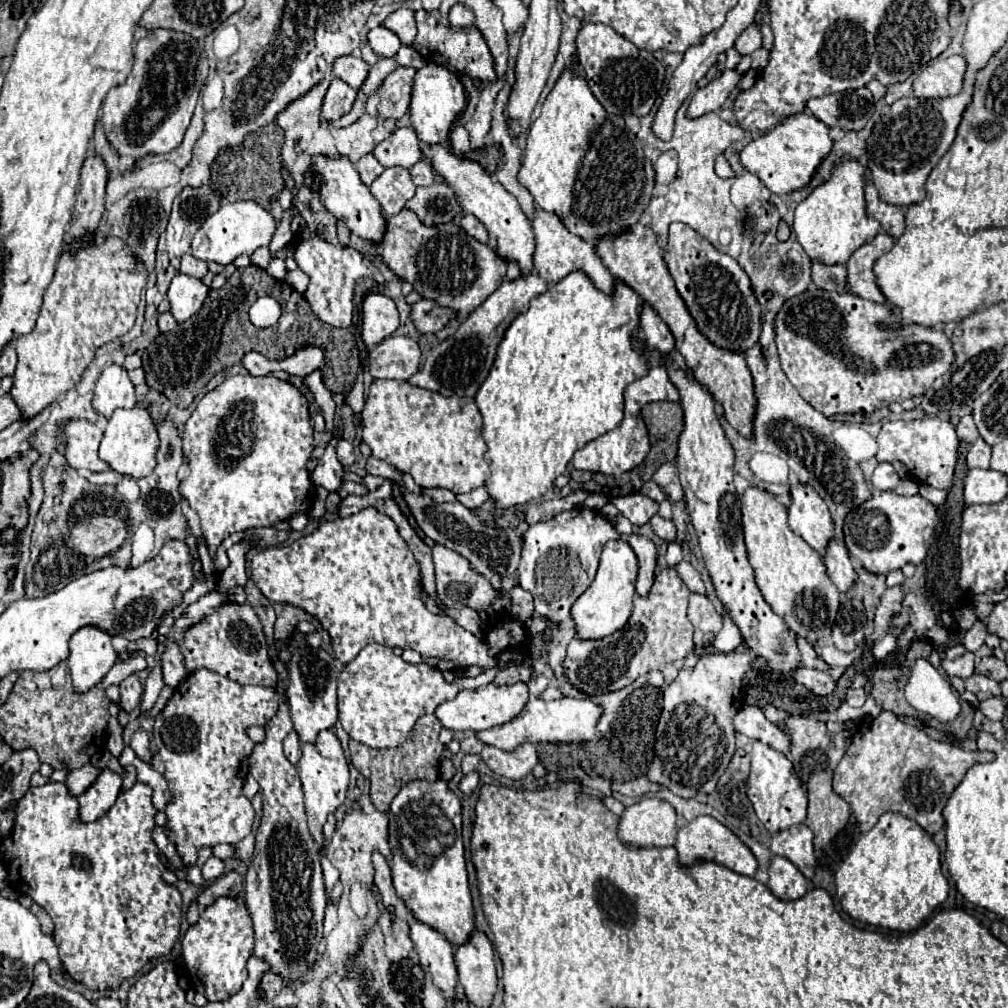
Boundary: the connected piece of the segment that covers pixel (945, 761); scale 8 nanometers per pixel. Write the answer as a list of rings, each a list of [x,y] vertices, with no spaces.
[[[881,712],[871,724],[863,726],[859,732],[855,732],[851,746],[847,748],[839,766],[835,768],[832,786],[845,802],[849,802],[849,806],[859,822],[861,832],[871,830],[875,826],[875,822],[881,818],[881,814],[891,810],[891,812],[901,812],[903,816],[915,820],[929,834],[935,834],[943,828],[945,822],[943,822],[941,812],[943,812],[949,796],[953,794],[953,790],[959,786],[959,782],[967,774],[967,770],[975,764],[991,762],[993,758],[995,758],[993,752],[981,752],[981,750],[965,752],[959,746],[933,740],[919,728],[901,722],[893,712]]]

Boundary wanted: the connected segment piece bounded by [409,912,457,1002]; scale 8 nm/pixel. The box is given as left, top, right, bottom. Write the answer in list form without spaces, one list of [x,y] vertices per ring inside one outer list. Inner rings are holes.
[[[409,912],[411,940],[421,956],[421,964],[431,972],[433,984],[443,992],[445,1000],[457,1000],[457,968],[453,960],[453,946],[437,930],[417,922]]]

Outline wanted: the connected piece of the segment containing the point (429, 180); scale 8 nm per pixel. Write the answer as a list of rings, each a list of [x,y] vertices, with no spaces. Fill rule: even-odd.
[[[419,160],[417,164],[413,164],[409,168],[409,174],[411,174],[415,186],[431,186],[433,184],[433,178],[435,178],[433,168],[425,160]]]

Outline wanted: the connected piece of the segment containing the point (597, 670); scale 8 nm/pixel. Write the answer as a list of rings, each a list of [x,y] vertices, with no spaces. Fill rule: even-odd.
[[[661,570],[655,576],[649,596],[635,596],[631,618],[623,628],[601,640],[571,640],[565,656],[565,670],[571,684],[591,696],[613,692],[629,686],[637,676],[645,676],[651,668],[663,670],[665,664],[693,652],[693,626],[687,620],[689,594],[689,588],[675,570]]]

